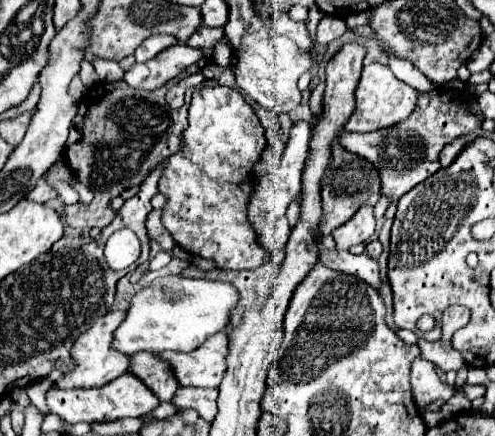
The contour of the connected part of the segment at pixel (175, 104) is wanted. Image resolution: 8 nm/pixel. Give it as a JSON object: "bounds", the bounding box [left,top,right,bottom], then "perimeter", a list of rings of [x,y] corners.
{"bounds":[166,76,200,110],"perimeter":[[[190,76],[184,78],[184,80],[180,80],[176,86],[172,86],[172,88],[168,90],[168,94],[166,94],[166,102],[168,102],[174,110],[180,108],[180,106],[184,104],[184,92],[186,92],[186,88],[190,88],[190,86],[200,86],[200,84],[190,82]]]}

